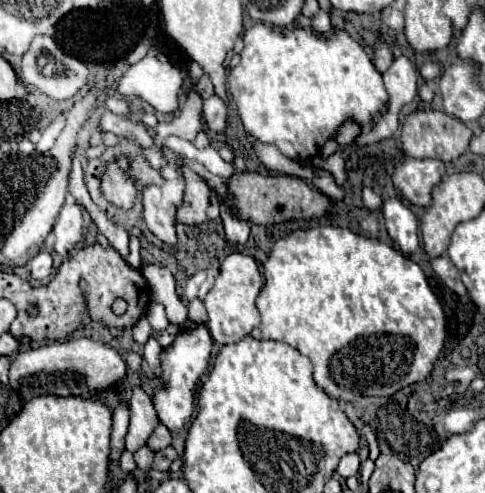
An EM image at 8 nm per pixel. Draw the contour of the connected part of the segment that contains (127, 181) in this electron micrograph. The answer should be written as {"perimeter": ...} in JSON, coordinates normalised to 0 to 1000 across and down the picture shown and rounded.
{"perimeter":[[[245,318],[241,327],[225,331],[212,355],[208,383],[229,412],[237,412],[241,420],[266,424],[282,396],[282,379],[278,379],[278,367],[258,347],[262,347],[262,318]]]}

